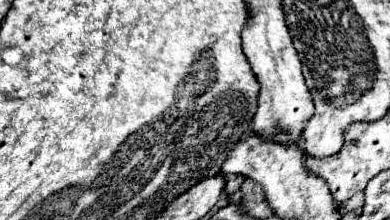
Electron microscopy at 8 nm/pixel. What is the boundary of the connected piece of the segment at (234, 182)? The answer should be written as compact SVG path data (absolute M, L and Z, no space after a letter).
M226 174L225 178L225 192L228 197L231 197L236 191L238 191L245 180L245 177L241 174Z

